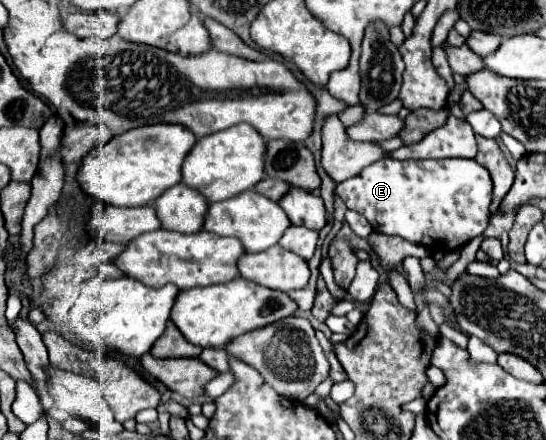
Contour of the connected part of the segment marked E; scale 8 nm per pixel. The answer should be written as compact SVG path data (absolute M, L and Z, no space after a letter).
M385 157L367 165L357 177L337 185L337 195L349 209L367 217L375 233L399 235L407 241L423 245L431 251L461 249L467 241L481 235L489 225L491 205L491 177L475 159L391 159Z

